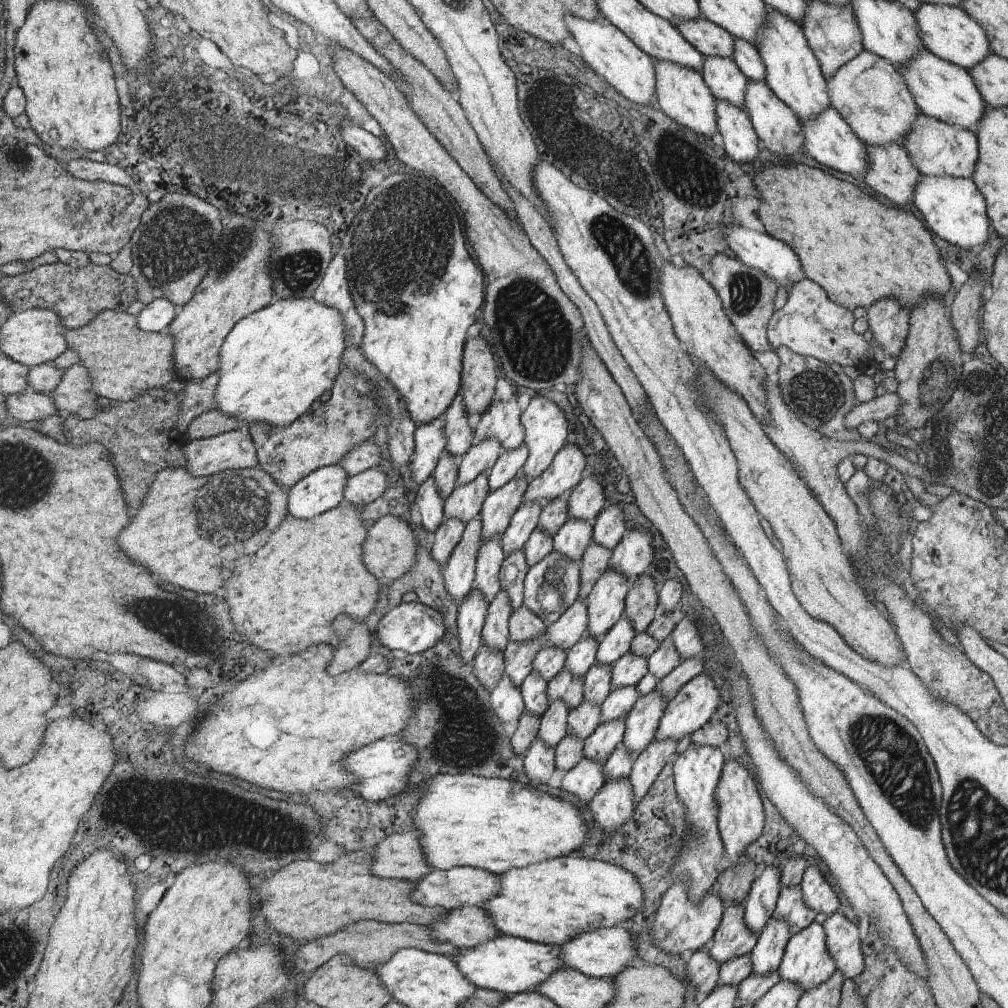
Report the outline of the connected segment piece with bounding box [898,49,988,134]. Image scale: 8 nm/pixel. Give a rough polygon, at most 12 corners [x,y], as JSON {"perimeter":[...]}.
{"perimeter":[[925,49],[898,66],[919,110],[977,134],[967,70]]}

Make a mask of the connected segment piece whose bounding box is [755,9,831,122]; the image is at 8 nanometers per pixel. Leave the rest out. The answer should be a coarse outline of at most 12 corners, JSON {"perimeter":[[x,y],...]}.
{"perimeter":[[771,9],[755,47],[768,88],[808,122],[831,106],[801,25]]}

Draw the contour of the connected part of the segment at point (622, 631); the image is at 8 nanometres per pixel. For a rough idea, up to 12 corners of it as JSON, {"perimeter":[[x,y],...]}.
{"perimeter":[[628,616],[599,642],[596,661],[612,667],[637,635]]}

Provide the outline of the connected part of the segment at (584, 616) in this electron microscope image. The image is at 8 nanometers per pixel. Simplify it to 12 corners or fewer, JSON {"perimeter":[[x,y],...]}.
{"perimeter":[[576,599],[548,625],[546,647],[567,651],[588,626],[588,602]]}

